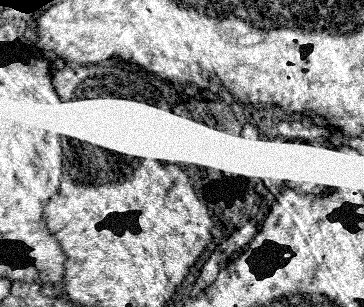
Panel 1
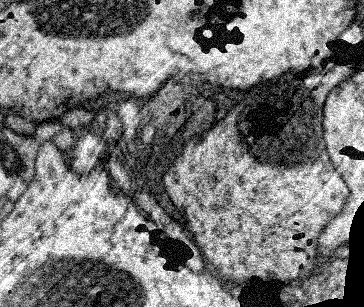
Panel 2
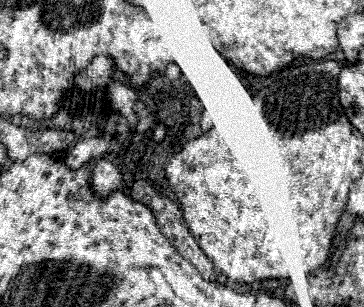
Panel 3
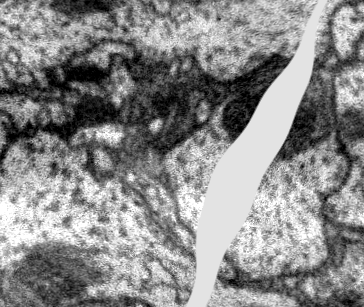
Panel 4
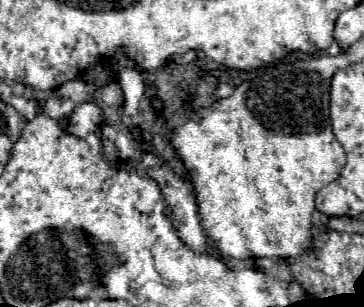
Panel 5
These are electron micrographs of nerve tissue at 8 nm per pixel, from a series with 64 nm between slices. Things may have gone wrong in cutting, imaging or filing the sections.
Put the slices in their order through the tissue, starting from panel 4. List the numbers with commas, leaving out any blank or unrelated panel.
4, 3, 5, 2, 1

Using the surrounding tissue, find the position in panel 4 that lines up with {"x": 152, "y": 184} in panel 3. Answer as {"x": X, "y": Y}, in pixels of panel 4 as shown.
{"x": 145, "y": 173}

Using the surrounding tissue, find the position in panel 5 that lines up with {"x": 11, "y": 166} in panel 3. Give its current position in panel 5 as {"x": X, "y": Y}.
{"x": 18, "y": 131}

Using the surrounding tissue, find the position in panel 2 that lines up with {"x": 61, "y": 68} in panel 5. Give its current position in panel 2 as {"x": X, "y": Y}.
{"x": 58, "y": 93}

